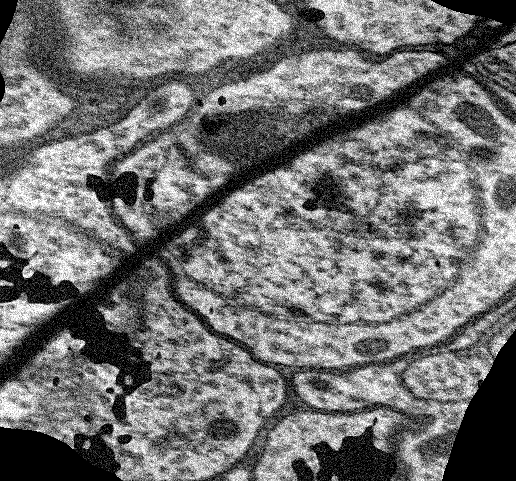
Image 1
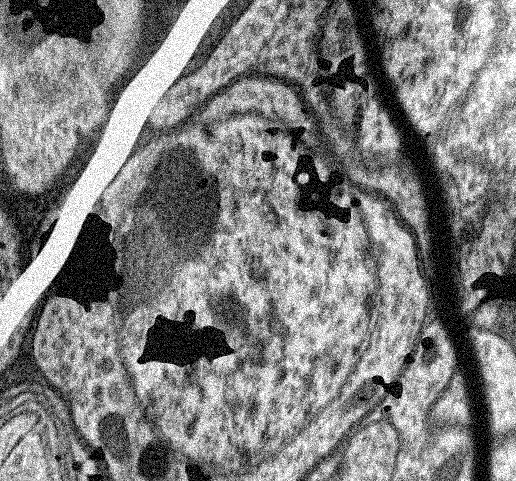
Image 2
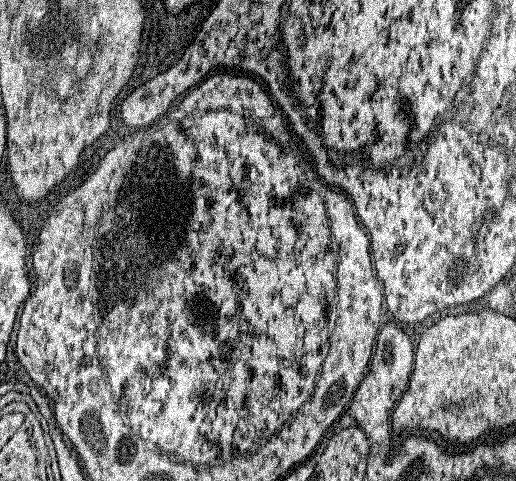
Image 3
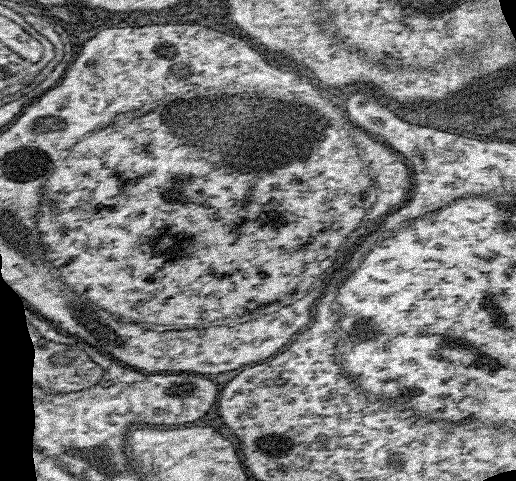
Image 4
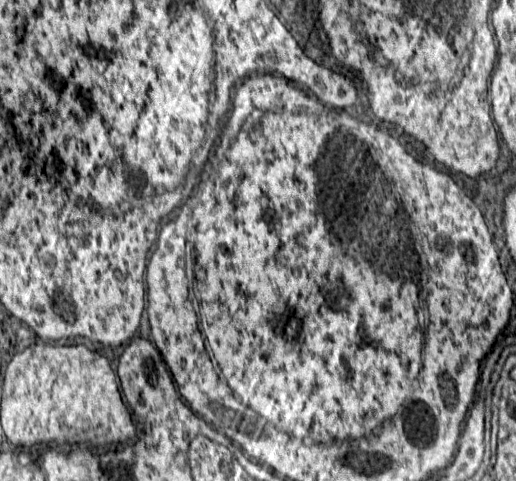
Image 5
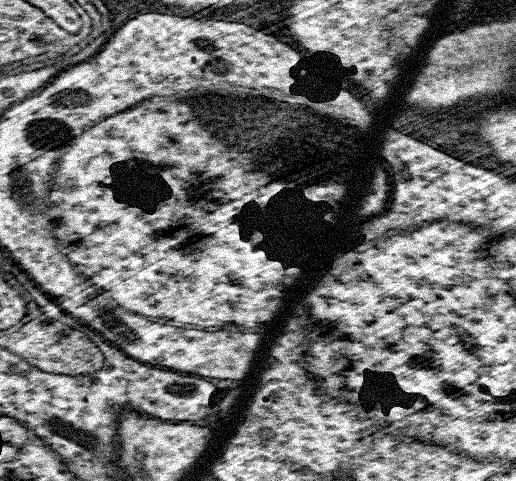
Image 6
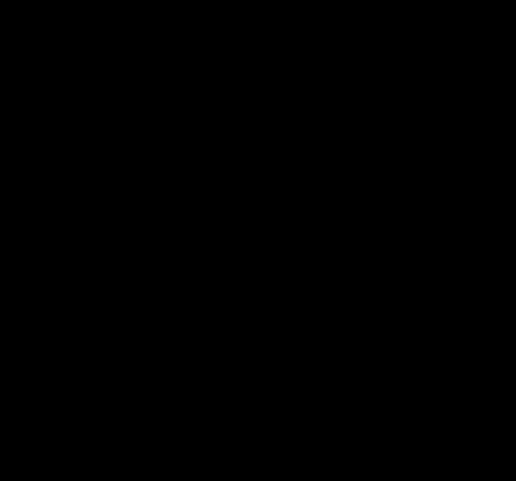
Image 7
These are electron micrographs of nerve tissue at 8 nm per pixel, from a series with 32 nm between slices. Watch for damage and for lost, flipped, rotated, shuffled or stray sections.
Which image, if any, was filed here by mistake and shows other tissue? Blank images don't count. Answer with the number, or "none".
none

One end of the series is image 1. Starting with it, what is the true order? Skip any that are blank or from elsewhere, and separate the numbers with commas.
1, 3, 2, 6, 5, 4

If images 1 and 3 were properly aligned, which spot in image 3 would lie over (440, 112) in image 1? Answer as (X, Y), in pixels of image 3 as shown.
(97, 397)

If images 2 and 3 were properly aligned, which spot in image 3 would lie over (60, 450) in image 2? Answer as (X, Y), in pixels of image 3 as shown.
(47, 448)

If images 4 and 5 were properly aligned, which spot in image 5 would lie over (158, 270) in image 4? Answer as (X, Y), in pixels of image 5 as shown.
(269, 344)

